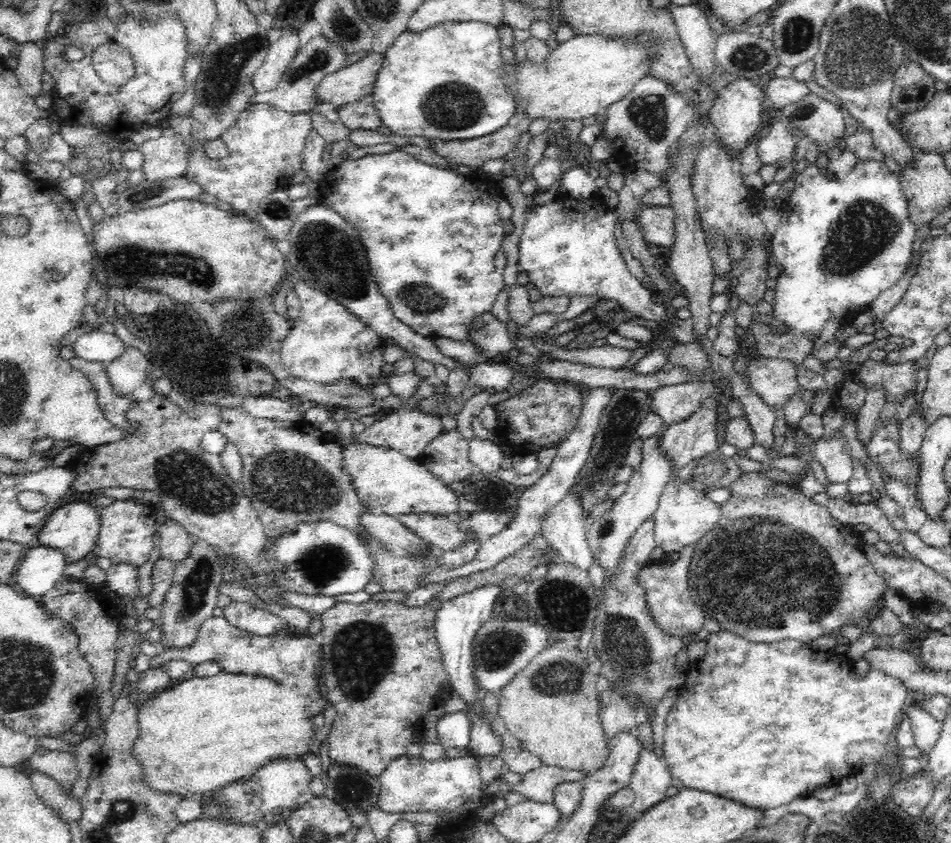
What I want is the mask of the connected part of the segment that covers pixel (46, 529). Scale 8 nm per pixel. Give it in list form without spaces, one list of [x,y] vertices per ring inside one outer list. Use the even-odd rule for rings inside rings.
[[[73,501],[59,506],[47,516],[37,532],[35,544],[57,550],[64,557],[66,564],[74,564],[82,558],[91,558],[99,530],[97,507],[91,501]]]

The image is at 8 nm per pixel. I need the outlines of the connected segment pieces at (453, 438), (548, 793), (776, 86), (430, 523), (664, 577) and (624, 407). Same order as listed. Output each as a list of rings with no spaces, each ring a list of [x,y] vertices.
[[[457,429],[441,432],[416,459],[446,486],[468,480],[476,471],[469,459],[469,442]]]
[[[542,765],[540,768],[536,768],[531,770],[530,772],[526,772],[519,781],[511,788],[509,788],[509,792],[515,792],[523,796],[523,800],[530,800],[540,802],[540,803],[553,803],[554,794],[554,785],[560,784],[561,782],[568,781],[580,781],[583,780],[588,773],[586,771],[578,770],[578,769],[567,769],[562,767],[555,766],[546,766]]]
[[[791,77],[771,78],[760,87],[763,102],[778,109],[801,99],[808,91],[811,91],[806,83]]]
[[[412,511],[400,513],[398,519],[414,534],[442,552],[458,546],[468,533],[460,529],[458,517],[448,513]]]
[[[688,544],[680,552],[673,563],[652,564],[650,568],[640,570],[640,583],[648,591],[648,611],[652,613],[658,625],[668,635],[691,639],[705,624],[704,611],[694,602],[689,587],[689,564],[695,544]]]
[[[614,389],[616,389],[615,395],[604,410],[596,438],[594,438],[594,446],[592,446],[588,458],[586,458],[586,464],[582,466],[579,476],[576,478],[577,486],[575,488],[581,488],[578,495],[582,497],[584,518],[587,517],[589,510],[594,505],[605,500],[606,493],[615,485],[613,478],[620,466],[624,465],[623,462],[626,461],[630,444],[634,442],[637,424],[644,419],[644,416],[649,414],[650,410],[649,397],[646,393]]]

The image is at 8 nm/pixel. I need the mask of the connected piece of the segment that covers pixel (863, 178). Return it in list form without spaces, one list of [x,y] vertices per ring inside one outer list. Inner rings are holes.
[[[858,158],[855,167],[842,180],[831,176],[828,172],[824,172],[816,163],[812,164],[810,162],[806,168],[795,176],[795,187],[792,194],[790,194],[789,201],[782,203],[779,210],[781,220],[771,239],[772,260],[781,264],[784,271],[774,273],[771,282],[774,289],[771,315],[789,328],[791,336],[796,335],[807,338],[809,335],[816,335],[819,337],[824,331],[823,322],[830,317],[843,318],[849,324],[850,320],[860,311],[860,308],[870,305],[877,296],[888,290],[902,276],[904,269],[908,266],[910,256],[912,256],[912,242],[914,242],[914,234],[916,234],[918,226],[912,222],[912,217],[910,217],[908,197],[902,191],[900,175],[890,171],[884,161]]]

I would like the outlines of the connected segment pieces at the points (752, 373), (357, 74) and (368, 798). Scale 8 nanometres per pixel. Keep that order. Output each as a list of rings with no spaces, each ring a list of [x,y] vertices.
[[[752,356],[746,364],[746,376],[750,388],[768,405],[784,408],[796,391],[801,388],[797,382],[799,364],[787,358]]]
[[[371,51],[342,70],[325,74],[313,90],[315,100],[338,108],[352,102],[367,100],[382,61],[382,54]]]
[[[328,766],[324,796],[332,797],[351,815],[356,811],[368,815],[375,808],[380,792],[379,779],[349,766]]]

